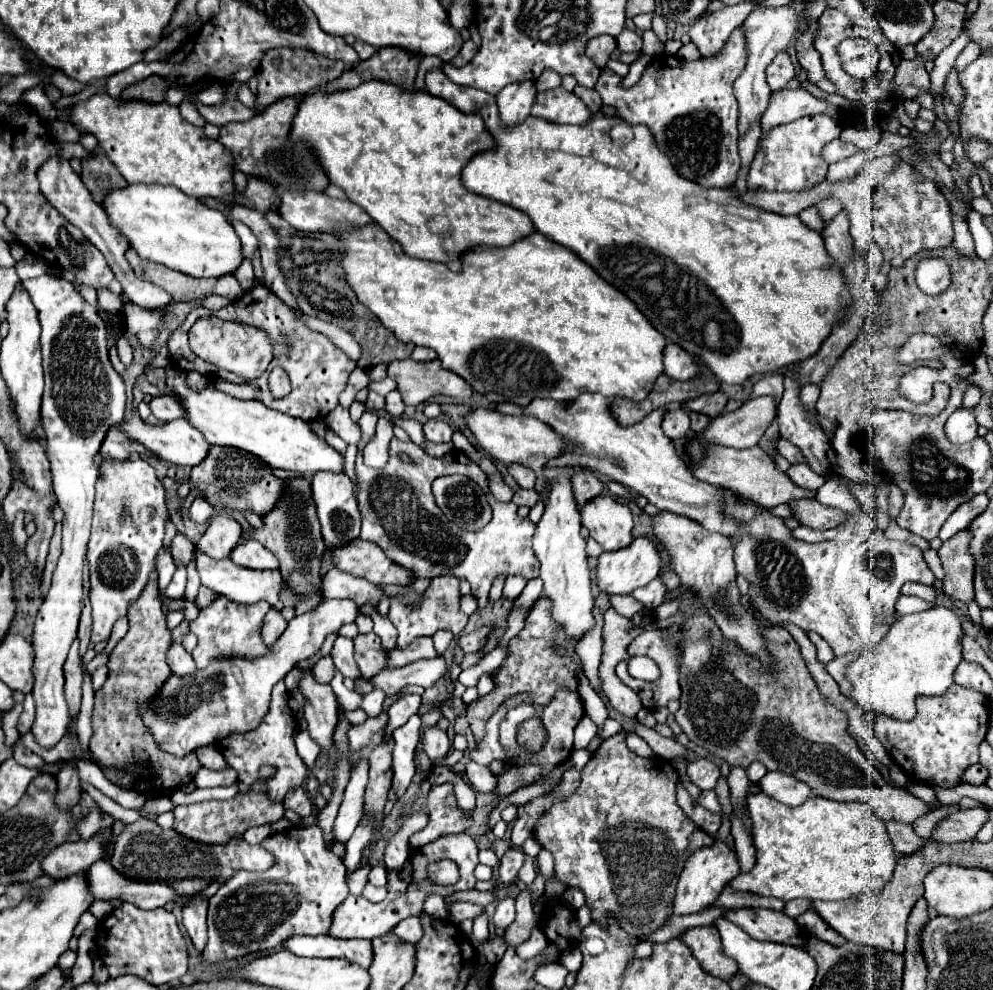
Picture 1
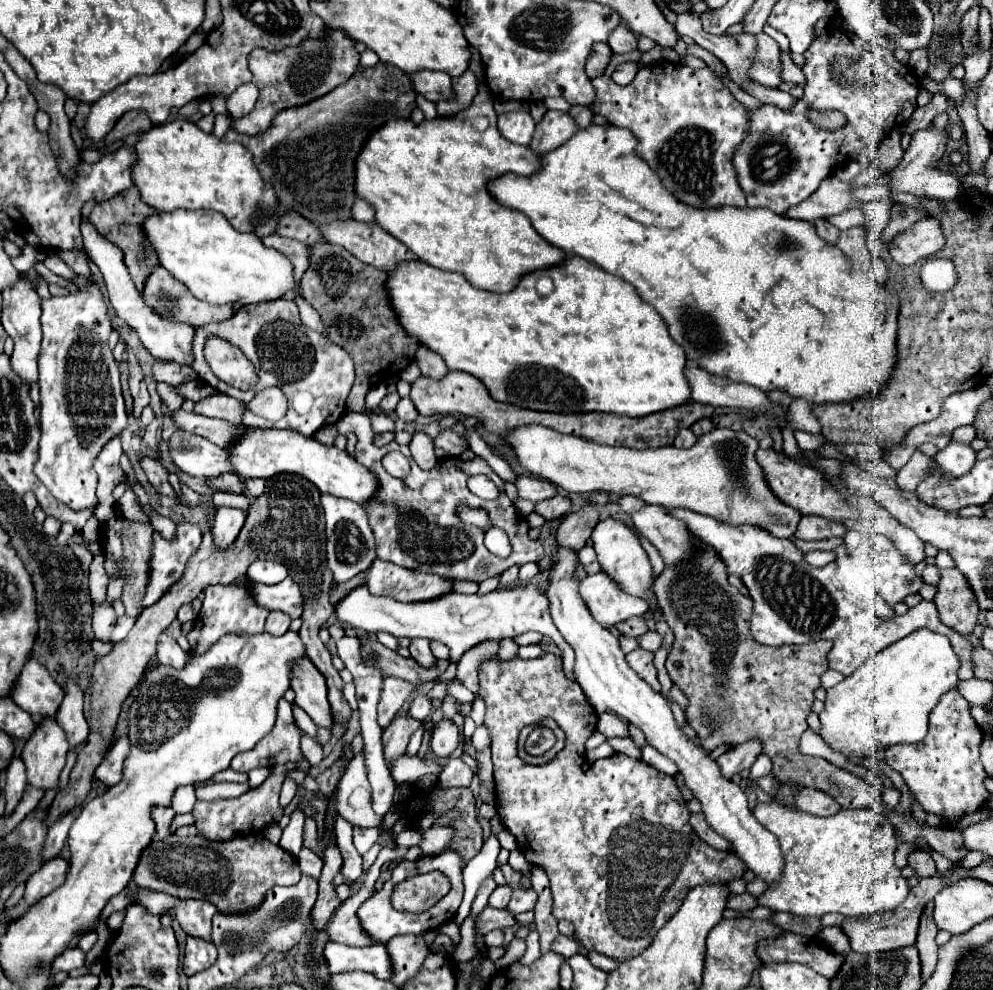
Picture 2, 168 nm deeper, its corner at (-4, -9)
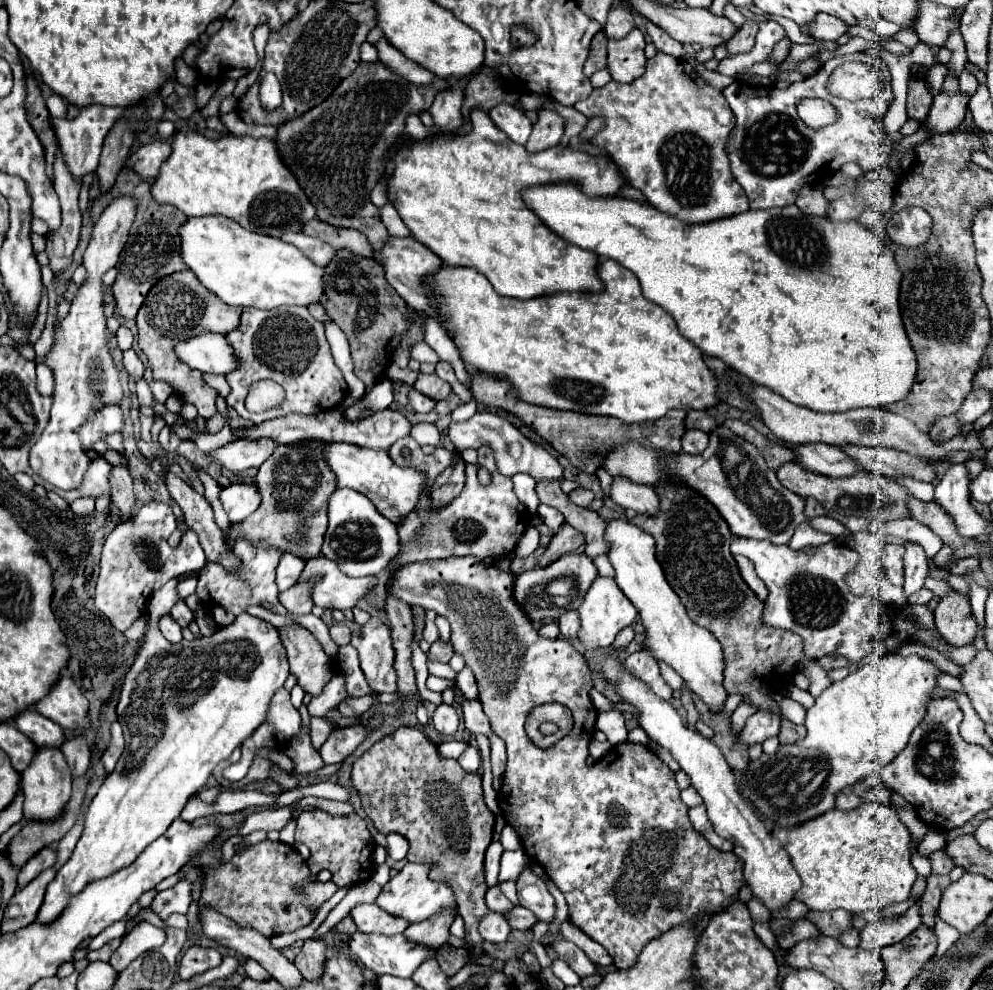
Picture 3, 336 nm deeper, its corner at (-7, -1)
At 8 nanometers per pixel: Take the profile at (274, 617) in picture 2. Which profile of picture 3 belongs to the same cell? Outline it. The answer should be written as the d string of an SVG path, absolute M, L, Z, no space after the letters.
M301 583L301 585L295 585L287 591L283 591L279 595L279 603L291 613L291 615L307 615L311 613L311 607L313 607L313 601L311 597L307 595L305 591L307 587Z

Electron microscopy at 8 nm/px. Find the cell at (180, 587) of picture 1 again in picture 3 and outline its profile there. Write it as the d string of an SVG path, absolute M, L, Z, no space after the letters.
M165 503L143 505L127 523L117 525L105 539L101 551L101 571L97 577L95 607L111 621L117 631L125 631L135 619L145 613L145 601L163 583L183 573L201 569L207 559L195 531L188 529L178 546L171 547L167 537L177 529L173 509Z

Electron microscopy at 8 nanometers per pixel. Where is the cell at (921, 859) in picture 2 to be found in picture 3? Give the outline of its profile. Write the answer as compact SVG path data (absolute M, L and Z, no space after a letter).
M945 851L931 853L929 855L929 861L931 861L931 867L933 867L933 873L935 875L949 875L949 871L955 867L953 859Z

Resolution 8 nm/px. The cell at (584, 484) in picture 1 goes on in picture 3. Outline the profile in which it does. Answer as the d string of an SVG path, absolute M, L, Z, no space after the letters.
M563 523L561 529L559 529L559 533L555 537L551 537L551 543L547 545L547 551L541 555L539 567L545 567L545 565L553 563L561 555L567 555L567 553L577 551L583 543L585 543L583 533L581 531L575 531L575 527L571 527L569 523Z

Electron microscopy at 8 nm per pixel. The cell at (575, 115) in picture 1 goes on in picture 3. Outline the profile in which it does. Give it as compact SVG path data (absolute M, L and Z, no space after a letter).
M541 109L539 121L533 125L533 133L527 141L527 151L543 151L549 147L555 147L561 143L561 137L565 133L565 119L557 111Z

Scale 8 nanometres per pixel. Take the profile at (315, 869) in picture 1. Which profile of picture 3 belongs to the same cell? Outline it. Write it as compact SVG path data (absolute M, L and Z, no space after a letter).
M373 903L355 905L349 913L361 933L379 933L379 935L395 935L407 929L407 921L401 917L393 917L383 909L375 907Z

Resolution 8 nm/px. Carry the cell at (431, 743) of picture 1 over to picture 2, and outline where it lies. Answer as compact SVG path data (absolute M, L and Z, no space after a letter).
M442 719L434 725L432 751L436 757L440 757L440 759L450 757L450 753L458 747L458 743L460 743L460 731L458 731L454 721Z

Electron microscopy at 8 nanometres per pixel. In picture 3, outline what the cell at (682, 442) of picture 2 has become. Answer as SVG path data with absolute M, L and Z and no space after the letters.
M689 429L685 435L683 435L683 451L685 453L691 453L691 455L697 455L701 453L709 443L709 435L699 431L699 429Z

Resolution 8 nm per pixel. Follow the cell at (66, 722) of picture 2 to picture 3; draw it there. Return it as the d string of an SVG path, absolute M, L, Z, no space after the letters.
M75 733L73 737L65 739L61 751L69 763L73 777L79 777L89 769L89 747L83 733Z

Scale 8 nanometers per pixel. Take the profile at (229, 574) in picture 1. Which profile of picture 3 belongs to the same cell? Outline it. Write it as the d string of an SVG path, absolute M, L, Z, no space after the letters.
M319 557L307 561L297 583L305 583L309 587L313 605L345 611L353 609L357 599L363 597L375 585L375 577L347 577L339 571L335 561Z

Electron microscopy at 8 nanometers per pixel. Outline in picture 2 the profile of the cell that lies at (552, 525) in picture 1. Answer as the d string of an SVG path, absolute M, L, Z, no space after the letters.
M558 549L554 555L554 565L550 571L546 595L550 599L554 625L576 653L574 673L588 703L598 713L614 711L618 717L640 727L646 735L646 743L676 763L678 773L684 777L686 787L700 801L706 823L730 843L730 851L736 857L740 857L746 863L746 867L754 871L754 875L762 879L766 885L778 883L784 871L784 855L780 851L778 839L756 821L756 817L748 809L748 801L740 785L724 779L718 763L710 757L710 753L700 745L692 743L682 733L682 729L674 721L670 703L660 693L654 693L652 687L648 687L648 683L644 683L636 675L636 671L630 669L620 649L618 637L614 637L608 629L600 627L600 623L592 619L588 607L584 607L584 601L576 591L578 587L578 579L574 577L576 565L578 565L578 555L574 551Z

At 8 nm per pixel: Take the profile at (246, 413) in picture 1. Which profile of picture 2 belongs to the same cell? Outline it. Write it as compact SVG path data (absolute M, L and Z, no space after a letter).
M248 429L246 439L240 439L240 443L236 443L236 447L230 449L230 461L242 479L252 477L268 479L276 473L292 471L304 475L306 479L312 479L312 483L316 483L316 487L320 487L322 493L344 497L360 505L366 505L370 499L374 499L380 487L376 473L358 463L352 455L348 455L342 449L328 447L316 439L296 435L296 431Z

